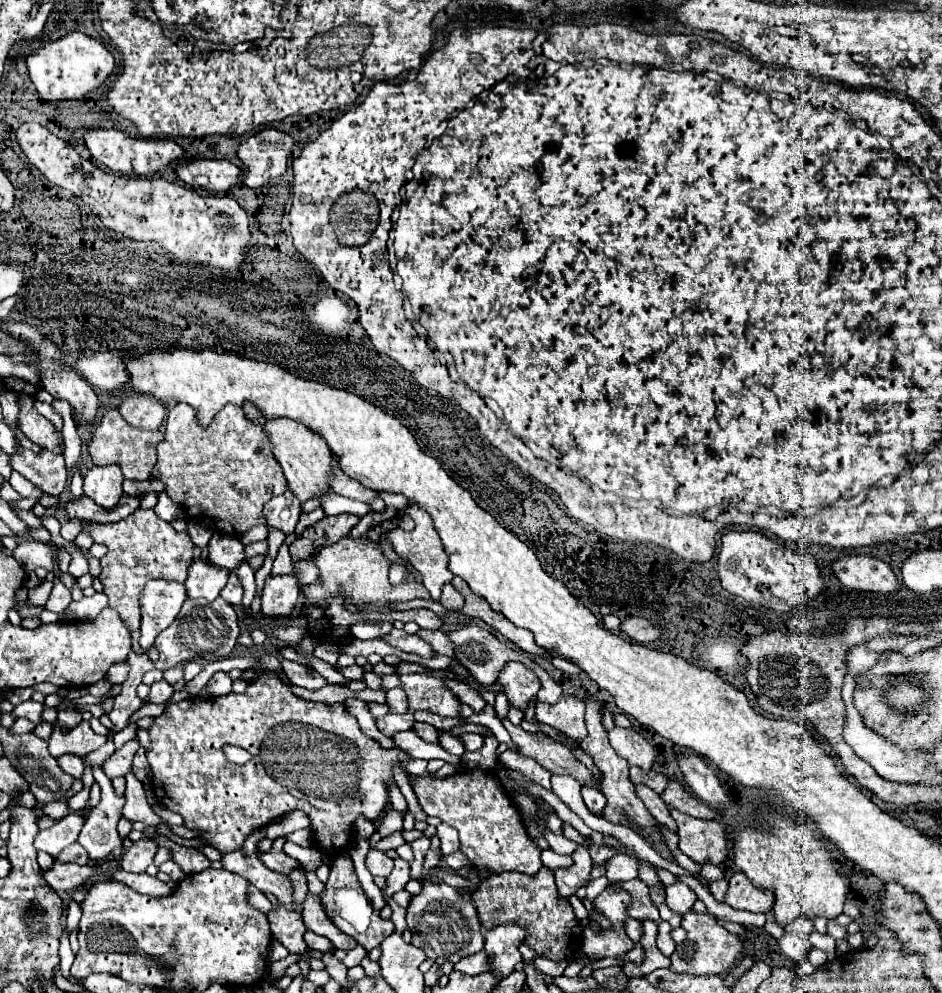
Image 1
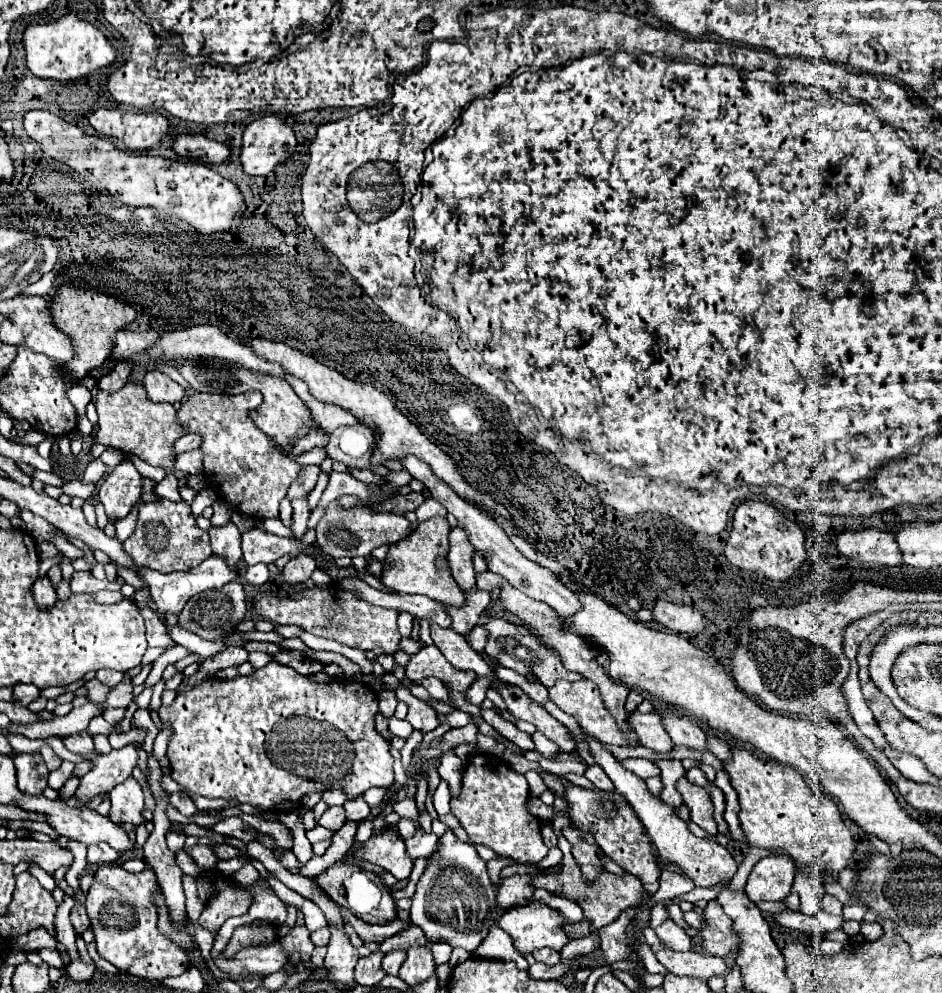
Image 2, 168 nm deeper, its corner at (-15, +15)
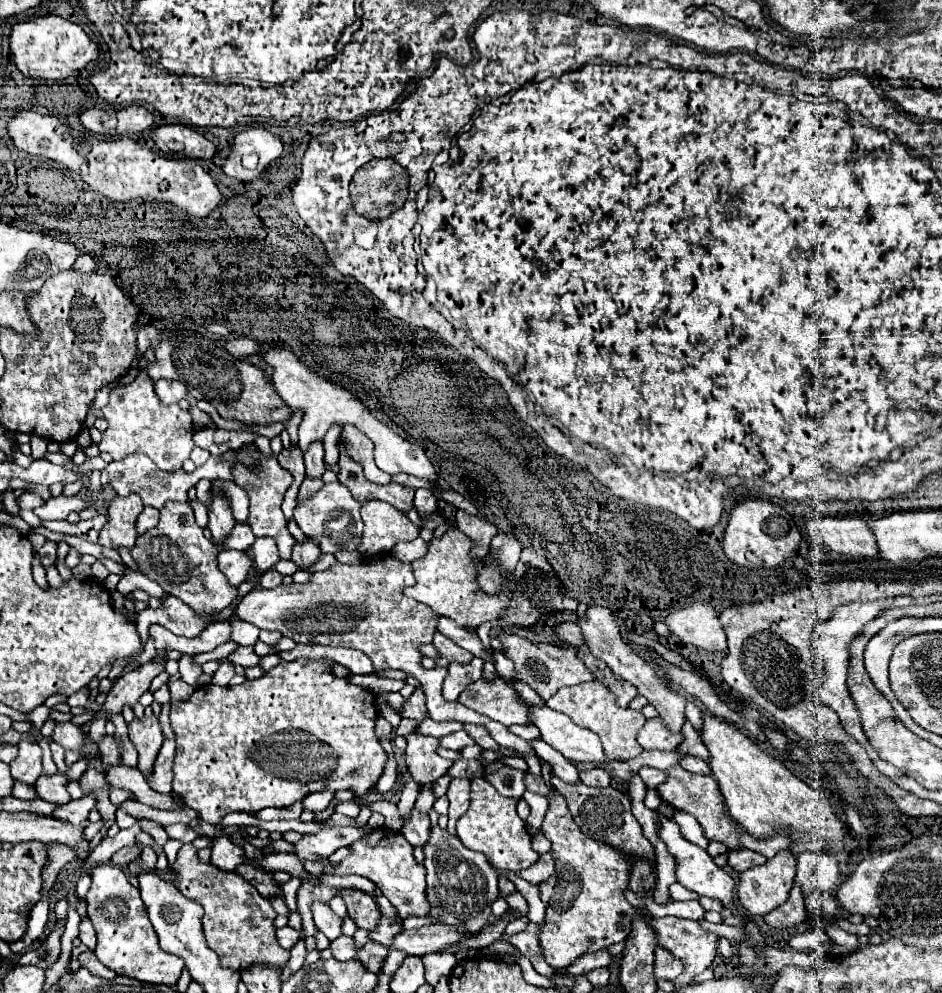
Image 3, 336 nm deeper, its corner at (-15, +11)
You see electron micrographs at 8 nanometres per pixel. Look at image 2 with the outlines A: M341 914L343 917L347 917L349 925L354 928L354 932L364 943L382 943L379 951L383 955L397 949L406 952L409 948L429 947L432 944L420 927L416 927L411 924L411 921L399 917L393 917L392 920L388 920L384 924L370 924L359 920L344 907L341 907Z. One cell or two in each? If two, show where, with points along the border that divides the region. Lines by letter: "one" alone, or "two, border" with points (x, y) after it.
A: two, border (410, 925), (395, 933), (381, 942)

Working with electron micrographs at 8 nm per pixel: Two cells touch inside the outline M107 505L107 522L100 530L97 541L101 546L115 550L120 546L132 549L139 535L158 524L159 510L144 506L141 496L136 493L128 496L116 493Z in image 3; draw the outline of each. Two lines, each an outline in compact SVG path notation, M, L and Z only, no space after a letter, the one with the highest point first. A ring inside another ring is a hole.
M118 493L108 500L107 522L99 532L97 543L101 546L117 549L120 546L132 549L139 537L136 531L136 519L144 509L140 495L130 493L119 496Z
M145 506L136 519L136 531L138 531L138 535L142 535L147 532L147 530L155 528L158 524L158 521L159 510Z

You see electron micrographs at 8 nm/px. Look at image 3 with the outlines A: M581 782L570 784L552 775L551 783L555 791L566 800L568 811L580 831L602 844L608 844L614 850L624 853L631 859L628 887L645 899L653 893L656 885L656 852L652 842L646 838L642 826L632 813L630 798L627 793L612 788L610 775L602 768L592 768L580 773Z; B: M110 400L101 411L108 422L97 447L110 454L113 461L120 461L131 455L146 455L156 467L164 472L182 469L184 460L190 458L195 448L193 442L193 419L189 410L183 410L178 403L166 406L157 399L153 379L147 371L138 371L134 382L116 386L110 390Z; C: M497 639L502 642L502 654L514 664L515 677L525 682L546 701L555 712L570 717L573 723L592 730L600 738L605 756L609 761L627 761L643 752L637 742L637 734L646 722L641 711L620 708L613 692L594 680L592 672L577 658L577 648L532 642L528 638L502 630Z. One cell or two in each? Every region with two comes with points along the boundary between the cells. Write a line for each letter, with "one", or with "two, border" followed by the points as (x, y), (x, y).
A: two, border (581, 782), (593, 787), (610, 786)
B: one
C: two, border (593, 680), (560, 687), (547, 701)

